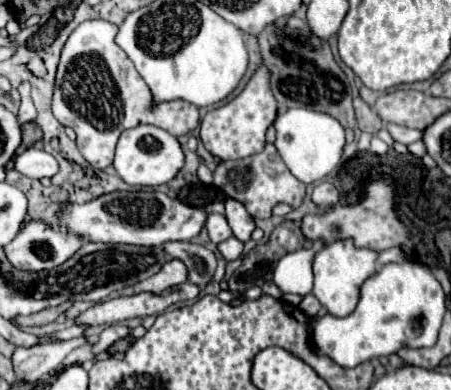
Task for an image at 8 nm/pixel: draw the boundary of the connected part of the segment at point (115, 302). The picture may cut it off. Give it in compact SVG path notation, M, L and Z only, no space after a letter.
M183 282L163 294L143 292L143 294L129 296L129 298L119 296L119 298L105 300L105 302L99 302L99 304L87 308L85 312L81 312L75 318L75 324L87 326L87 328L111 326L111 324L119 324L129 318L145 318L151 314L161 314L163 310L177 304L179 300L181 302L195 300L197 296L199 296L199 286L195 286L191 282Z

